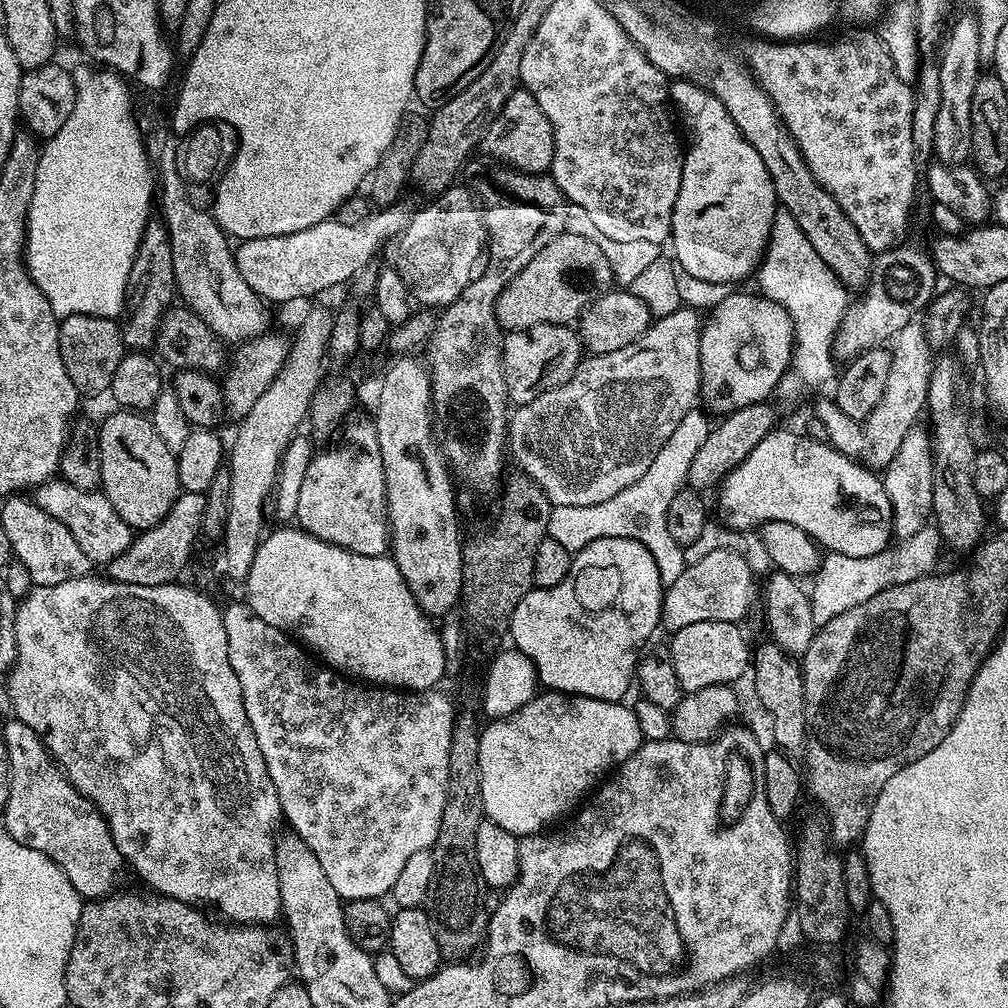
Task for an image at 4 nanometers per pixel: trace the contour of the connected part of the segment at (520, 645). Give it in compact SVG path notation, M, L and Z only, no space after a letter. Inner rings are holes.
M598 538L586 545L581 552L573 555L570 570L566 574L566 578L562 578L562 582L558 582L558 586L550 586L549 588L533 587L532 591L522 598L522 602L518 602L510 621L510 633L512 632L513 640L511 640L511 643L516 651L526 654L526 658L530 658L530 662L536 668L537 681L545 689L565 692L568 696L585 696L586 698L620 702L625 699L624 695L627 694L628 687L630 689L633 687L636 662L640 659L641 649L653 639L651 636L655 634L656 627L658 629L661 627L660 609L664 593L665 589L660 582L660 571L654 562L654 554L650 554L650 550L646 550L646 546L642 546L642 542L630 538Z

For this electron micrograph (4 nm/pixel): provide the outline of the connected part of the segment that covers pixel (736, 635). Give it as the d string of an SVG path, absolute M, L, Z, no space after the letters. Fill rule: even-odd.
M693 622L691 626L682 626L682 630L671 633L674 674L678 674L678 682L685 692L702 690L702 686L715 684L731 685L736 682L732 680L749 671L750 644L748 648L748 640L740 627L739 623L730 622Z

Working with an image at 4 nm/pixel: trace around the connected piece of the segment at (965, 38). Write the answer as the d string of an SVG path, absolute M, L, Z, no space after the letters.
M971 15L958 17L953 26L951 23L943 48L944 53L938 57L942 102L938 105L938 122L934 125L934 156L941 164L964 166L969 163L972 154L970 98L974 98L974 82L978 82L982 74L980 26Z

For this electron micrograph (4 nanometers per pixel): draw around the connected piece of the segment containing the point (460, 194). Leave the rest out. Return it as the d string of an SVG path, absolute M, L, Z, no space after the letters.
M467 187L445 188L435 200L436 204L428 204L425 208L417 210L412 215L412 221L400 233L400 249L396 252L394 266L398 274L402 274L402 282L406 282L409 293L417 305L429 304L432 307L429 309L440 310L454 303L458 294L462 294L462 290L466 290L466 286L474 278L488 243L488 231L484 229L483 211L475 195Z

